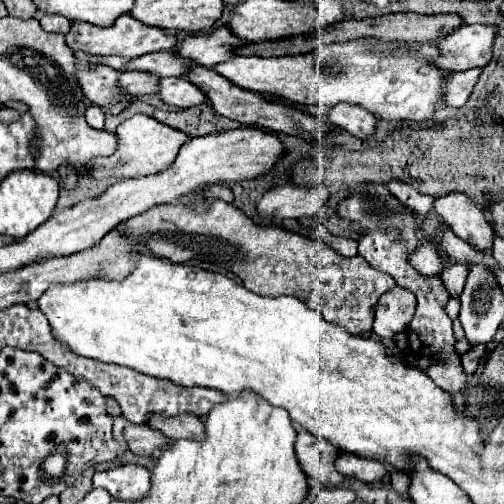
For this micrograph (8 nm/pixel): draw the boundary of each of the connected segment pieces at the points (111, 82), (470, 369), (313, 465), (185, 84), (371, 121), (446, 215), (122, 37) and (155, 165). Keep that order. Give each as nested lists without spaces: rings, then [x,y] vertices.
[[[78,65],[78,81],[80,87],[84,89],[84,95],[94,105],[108,109],[112,115],[122,113],[134,101],[134,97],[124,97],[124,93],[120,93],[120,87],[116,85],[118,79],[120,79],[120,71],[112,67],[100,65],[88,69]]]
[[[484,345],[472,347],[468,353],[464,353],[464,355],[462,355],[462,367],[464,367],[464,373],[468,373],[468,375],[476,373],[476,369],[478,369],[480,359],[484,357],[484,353],[486,353],[486,347],[484,347]]]
[[[306,429],[296,431],[296,457],[302,467],[302,471],[320,481],[324,487],[336,487],[344,481],[344,475],[340,475],[334,467],[334,461],[326,463],[326,441],[312,437]]]
[[[164,77],[164,79],[160,79],[160,91],[158,93],[160,93],[164,103],[174,105],[174,107],[182,107],[182,109],[202,105],[206,101],[204,93],[200,93],[200,89],[184,77]]]
[[[338,103],[328,109],[328,115],[332,125],[338,125],[358,139],[370,139],[376,135],[376,117],[358,105]]]
[[[450,193],[434,201],[436,213],[450,225],[450,229],[470,243],[476,251],[492,253],[494,245],[494,229],[486,221],[482,209],[460,193]]]
[[[122,15],[112,27],[94,27],[90,23],[72,23],[70,31],[66,33],[66,43],[72,51],[82,51],[90,57],[108,57],[108,55],[120,55],[126,59],[132,57],[142,57],[146,53],[154,53],[154,51],[164,51],[164,49],[172,49],[178,39],[174,31],[168,31],[168,35],[158,29],[158,27],[148,27],[142,21],[136,21],[132,15]]]
[[[134,115],[128,121],[124,121],[118,131],[118,149],[112,157],[98,157],[92,161],[92,169],[90,169],[90,177],[94,179],[106,179],[106,177],[140,177],[140,175],[152,175],[152,173],[160,173],[162,169],[168,169],[168,165],[172,165],[172,161],[176,159],[180,145],[184,145],[184,141],[188,141],[188,135],[182,133],[180,129],[174,129],[166,123],[160,123],[148,115]]]

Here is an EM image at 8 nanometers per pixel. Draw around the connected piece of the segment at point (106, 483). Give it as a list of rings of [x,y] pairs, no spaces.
[[[120,465],[108,471],[94,473],[94,487],[106,489],[112,497],[120,501],[140,501],[148,495],[150,473],[140,465]]]

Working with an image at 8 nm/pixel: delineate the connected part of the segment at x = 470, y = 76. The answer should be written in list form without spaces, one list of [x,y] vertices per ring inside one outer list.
[[[470,69],[470,71],[462,71],[462,73],[452,73],[448,77],[446,83],[446,95],[444,95],[444,103],[452,105],[452,107],[464,107],[464,103],[468,101],[478,77],[480,77],[482,69]]]

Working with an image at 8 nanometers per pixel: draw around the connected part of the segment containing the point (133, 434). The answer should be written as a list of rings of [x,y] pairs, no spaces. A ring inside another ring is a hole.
[[[122,415],[114,419],[114,441],[124,443],[128,451],[142,457],[152,457],[156,449],[170,445],[170,439],[148,425],[132,425]]]

